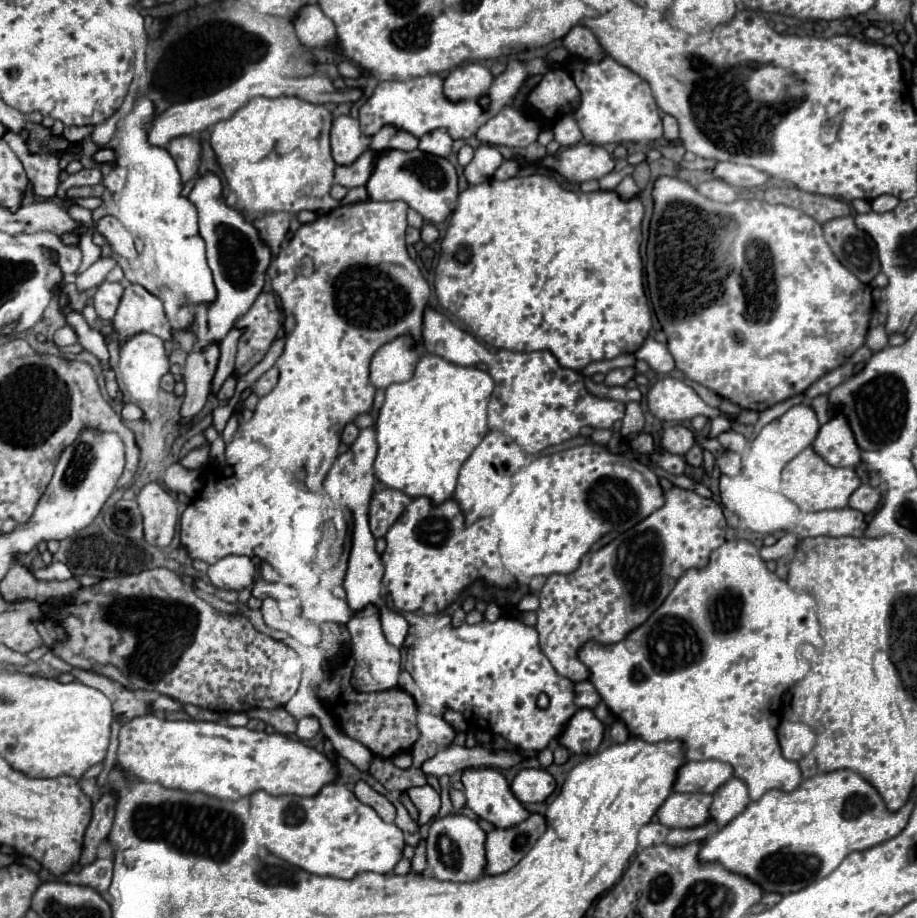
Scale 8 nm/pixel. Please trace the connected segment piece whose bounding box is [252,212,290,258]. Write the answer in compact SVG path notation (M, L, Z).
M274 212L274 214L268 214L268 216L254 220L252 224L254 224L254 228L258 228L258 234L262 236L264 244L270 248L272 258L276 258L280 244L288 232L290 214L288 212Z

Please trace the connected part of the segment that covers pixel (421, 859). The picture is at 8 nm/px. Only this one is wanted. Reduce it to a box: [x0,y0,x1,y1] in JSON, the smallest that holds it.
[412,839,426,872]

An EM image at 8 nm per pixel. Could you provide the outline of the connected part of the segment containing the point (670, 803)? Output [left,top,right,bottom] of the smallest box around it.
[658,792,710,828]

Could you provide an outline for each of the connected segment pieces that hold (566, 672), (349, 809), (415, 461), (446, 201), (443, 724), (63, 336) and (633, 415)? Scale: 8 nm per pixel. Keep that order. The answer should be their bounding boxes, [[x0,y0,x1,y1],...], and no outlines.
[[536,488,726,682],[250,784,402,880],[374,356,492,504],[368,150,458,224],[418,714,454,746],[54,324,78,348],[622,402,644,436]]

